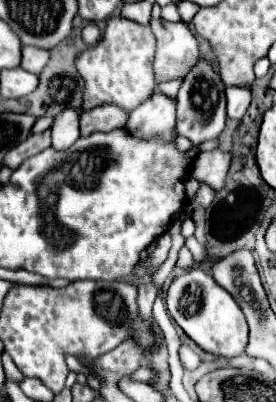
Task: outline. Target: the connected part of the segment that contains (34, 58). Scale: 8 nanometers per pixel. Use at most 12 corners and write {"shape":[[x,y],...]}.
{"shape":[[24,46],[22,68],[40,74],[50,52]]}

